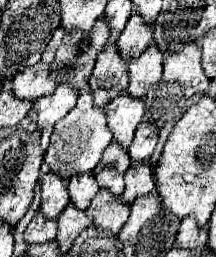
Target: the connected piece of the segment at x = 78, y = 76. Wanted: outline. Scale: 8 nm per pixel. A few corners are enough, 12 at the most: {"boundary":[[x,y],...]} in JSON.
{"boundary":[[103,16],[91,32],[67,32],[51,64],[57,82],[85,92],[107,40]]}

